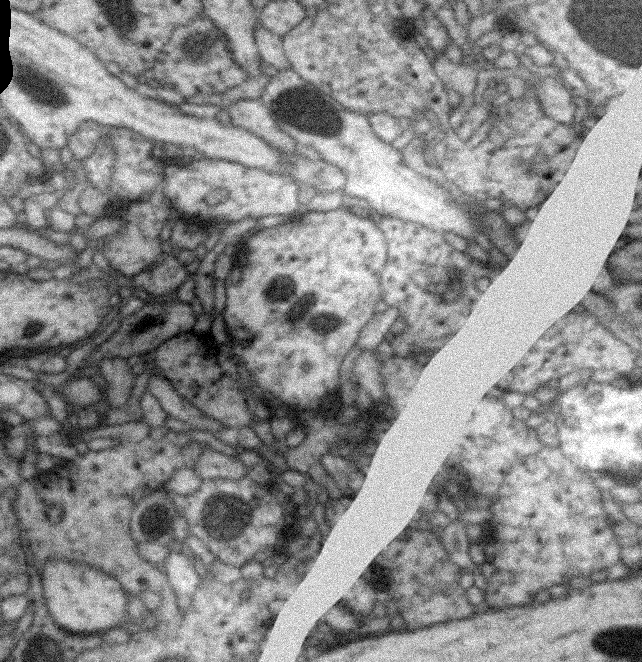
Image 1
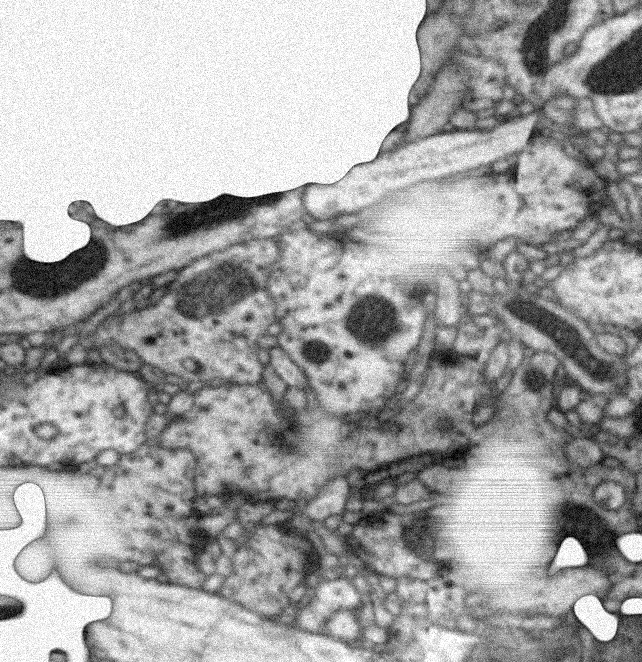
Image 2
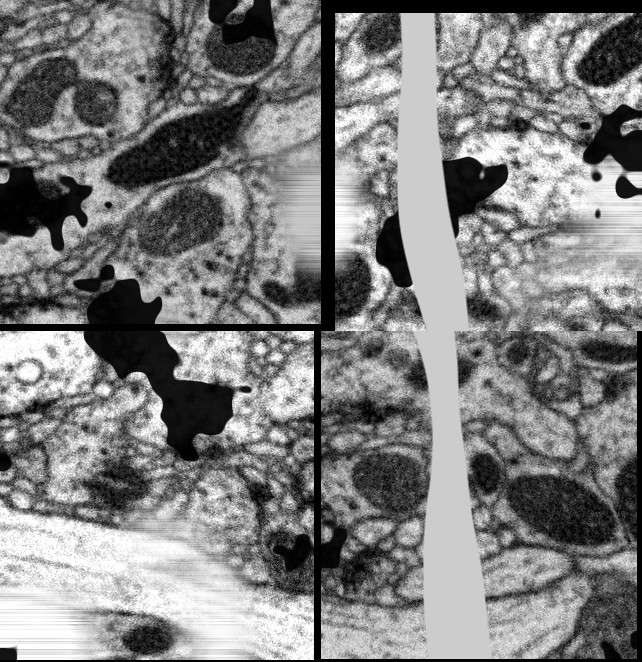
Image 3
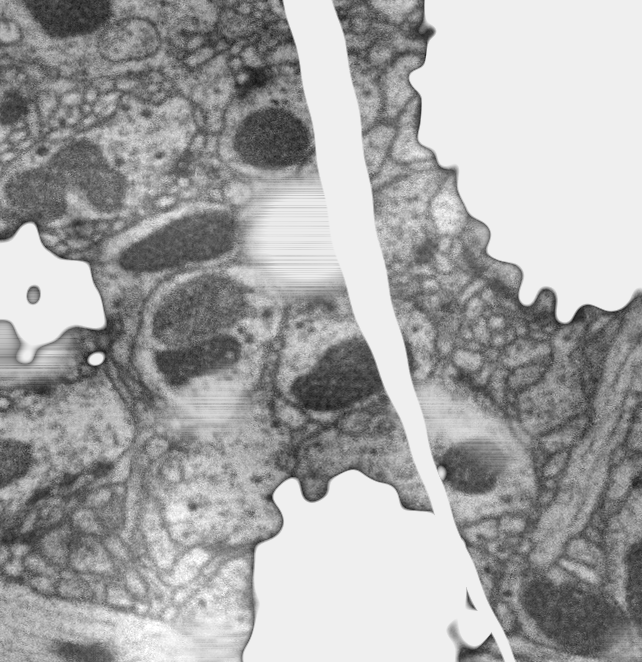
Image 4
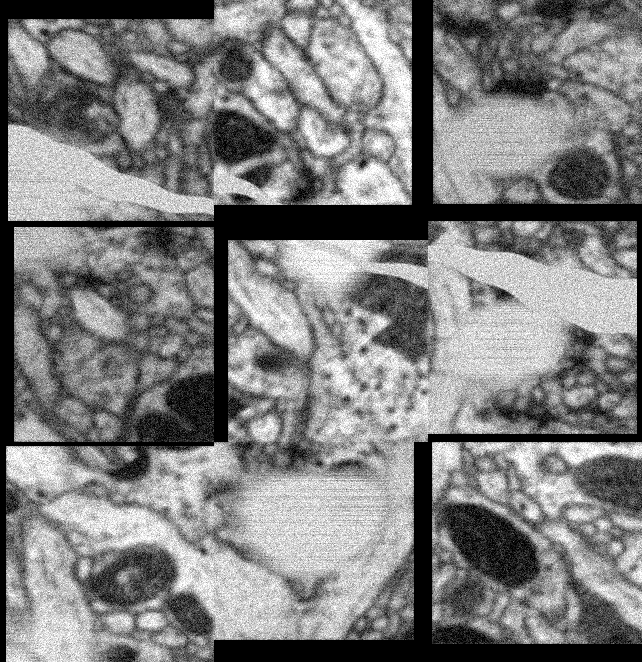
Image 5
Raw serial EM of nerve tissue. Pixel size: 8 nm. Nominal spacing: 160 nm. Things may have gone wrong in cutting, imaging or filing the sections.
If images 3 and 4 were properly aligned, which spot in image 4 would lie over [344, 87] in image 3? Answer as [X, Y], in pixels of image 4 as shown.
[405, 152]

